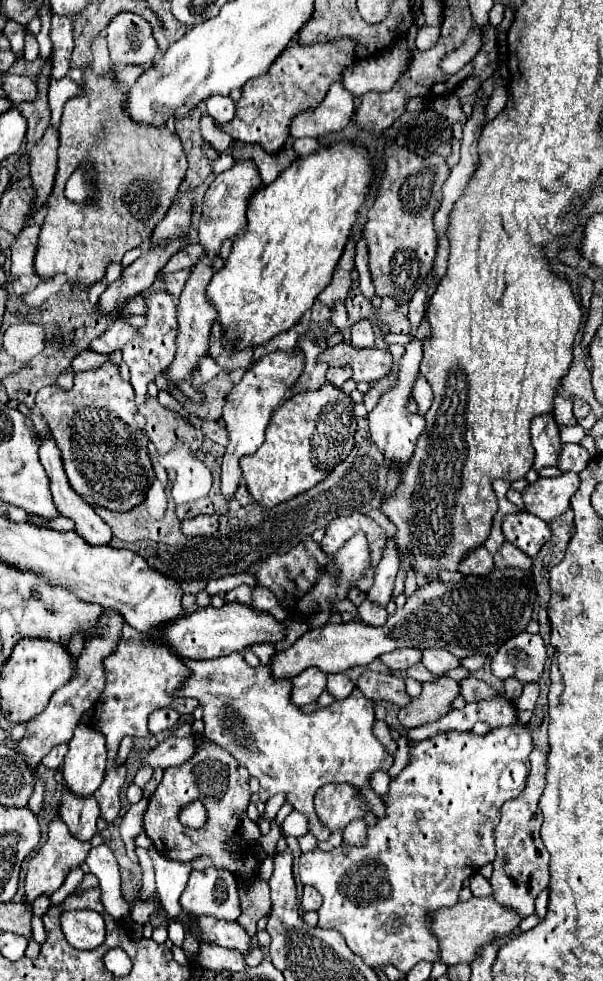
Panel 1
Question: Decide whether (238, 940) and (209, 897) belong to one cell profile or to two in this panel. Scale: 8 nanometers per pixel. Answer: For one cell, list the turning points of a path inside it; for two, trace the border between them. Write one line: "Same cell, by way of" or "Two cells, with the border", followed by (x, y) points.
Two cells, with the border (193, 919), (198, 916), (213, 916), (214, 918), (224, 919), (225, 921), (238, 921)

